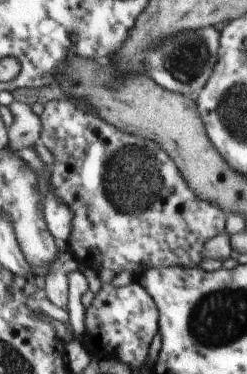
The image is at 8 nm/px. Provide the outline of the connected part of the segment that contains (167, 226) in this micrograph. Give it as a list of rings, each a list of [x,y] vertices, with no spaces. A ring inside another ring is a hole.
[[[68,98],[50,99],[44,105],[44,111],[39,117],[42,121],[42,135],[40,135],[40,139],[42,139],[46,149],[54,155],[54,166],[50,167],[50,187],[56,193],[56,197],[70,207],[70,211],[74,215],[74,219],[72,219],[72,233],[70,233],[70,239],[68,239],[68,250],[81,267],[90,267],[90,269],[94,269],[97,272],[100,272],[101,269],[110,269],[110,271],[114,271],[116,274],[121,271],[128,271],[128,273],[133,273],[136,278],[141,277],[144,271],[152,266],[158,269],[158,267],[170,267],[174,264],[190,268],[198,266],[202,261],[202,249],[205,247],[205,243],[209,239],[226,232],[226,213],[219,207],[216,207],[216,205],[198,199],[196,193],[184,181],[184,177],[182,177],[180,169],[176,167],[174,160],[169,155],[166,155],[154,141],[122,133],[114,125],[108,125],[106,121],[102,121],[102,119],[94,117],[94,115],[84,113],[80,107],[76,106],[76,103],[72,103]]]

